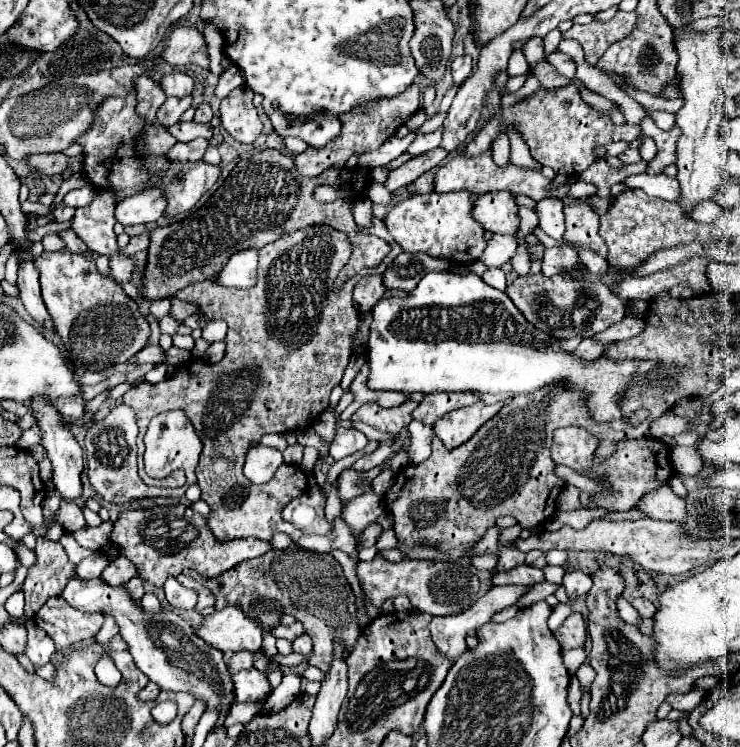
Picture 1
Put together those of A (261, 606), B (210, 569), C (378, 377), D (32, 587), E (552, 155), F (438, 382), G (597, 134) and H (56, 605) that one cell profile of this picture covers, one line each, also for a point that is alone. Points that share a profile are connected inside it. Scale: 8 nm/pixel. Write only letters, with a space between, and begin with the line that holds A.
A
B
C F
D
E G
H

